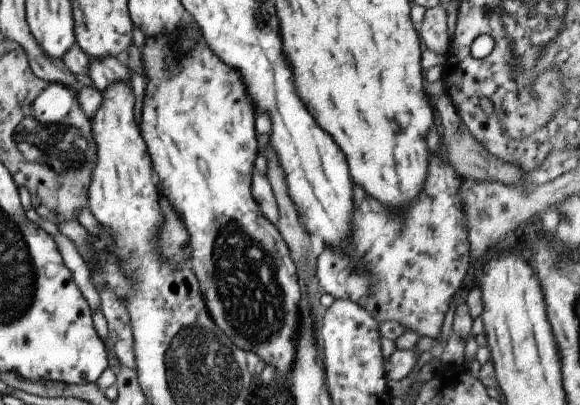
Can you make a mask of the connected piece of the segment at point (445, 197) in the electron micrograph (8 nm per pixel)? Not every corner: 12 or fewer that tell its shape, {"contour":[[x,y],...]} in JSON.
{"contour":[[436,155],[404,218],[356,186],[353,257],[324,292],[436,340],[471,256],[462,178]]}

